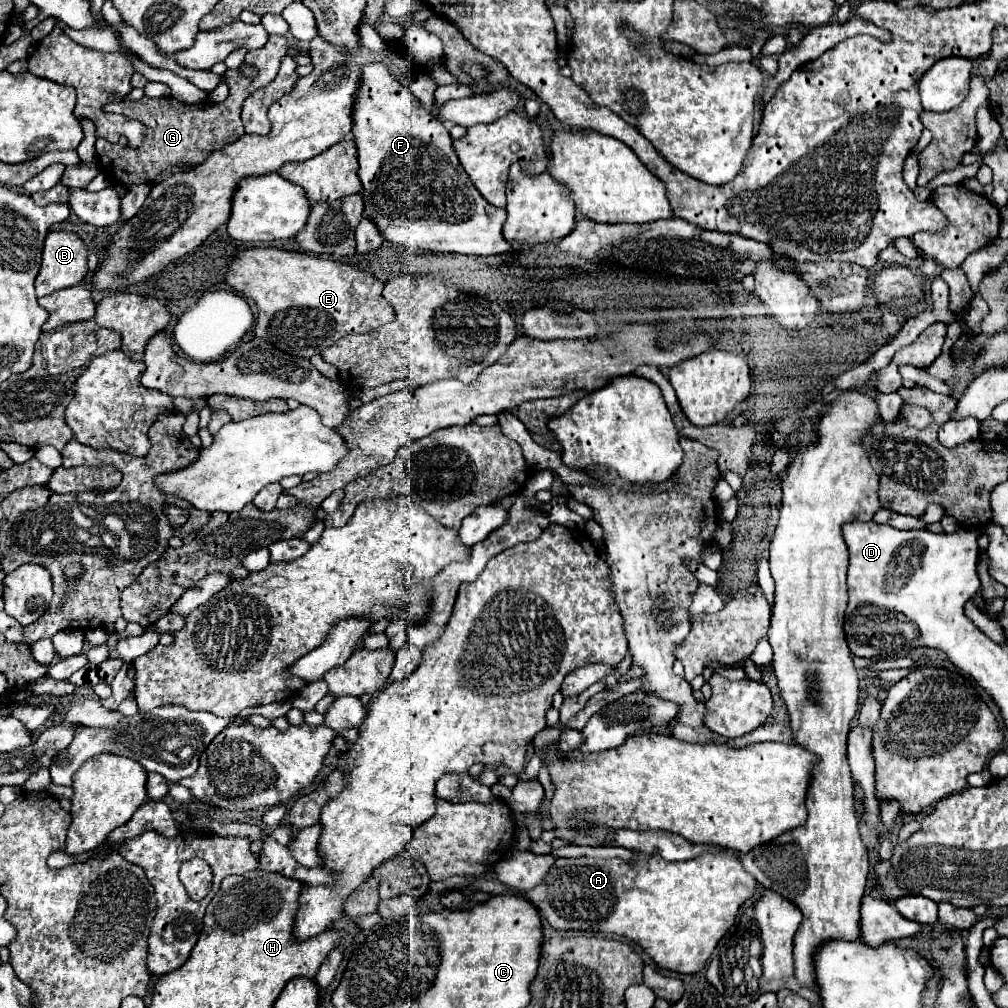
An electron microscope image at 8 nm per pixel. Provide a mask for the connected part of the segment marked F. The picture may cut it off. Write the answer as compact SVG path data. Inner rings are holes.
M384 64L364 66L362 88L352 116L366 216L376 222L386 240L416 251L474 256L524 248L502 236L506 210L492 206L476 190L452 148L452 138L444 124L422 108L414 94L394 80Z

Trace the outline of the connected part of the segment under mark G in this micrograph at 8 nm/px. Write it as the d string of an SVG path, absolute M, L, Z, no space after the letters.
M270 36L268 42L258 48L250 50L246 54L246 64L256 66L260 72L256 78L244 78L240 70L228 70L228 84L230 84L230 94L224 102L214 104L214 102L202 102L202 104L184 104L178 102L172 96L164 98L148 98L144 96L142 100L136 102L112 102L104 106L104 112L112 114L124 114L132 120L140 120L148 126L148 140L144 140L144 146L136 150L128 150L124 142L112 144L108 140L98 140L96 142L96 154L100 164L104 166L104 172L110 182L118 182L126 188L134 184L146 184L152 186L156 182L156 176L160 176L164 170L172 166L198 166L202 164L212 152L224 148L226 144L238 140L238 136L244 136L242 120L240 120L240 110L242 102L254 94L256 90L268 86L280 68L282 56L290 50L288 38L286 36Z

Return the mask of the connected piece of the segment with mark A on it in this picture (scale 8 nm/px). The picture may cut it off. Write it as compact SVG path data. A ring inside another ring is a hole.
M704 852L704 854L700 854L700 856L692 858L692 860L684 860L684 862L668 862L668 860L660 858L660 856L644 856L644 854L638 854L638 858L632 860L632 862L624 862L624 860L618 860L618 858L614 858L614 860L596 860L596 858L584 858L582 856L582 858L558 858L556 866L552 866L552 870L548 872L548 878L544 878L544 882L540 886L536 886L536 890L530 890L524 898L530 898L530 902L540 910L542 916L546 916L546 920L556 930L614 932L614 934L626 936L626 938L634 940L636 944L640 944L660 968L680 972L680 974L694 974L706 964L706 960L714 952L720 938L734 926L734 920L736 920L736 916L740 912L740 906L756 894L756 888L758 888L756 878L752 874L748 874L744 870L744 866L742 866L742 860L736 858L736 854L730 854L730 852Z

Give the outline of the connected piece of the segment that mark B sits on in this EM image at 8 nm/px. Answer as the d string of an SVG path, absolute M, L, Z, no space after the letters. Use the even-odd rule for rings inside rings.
M48 232L42 266L36 276L36 294L46 296L60 288L80 284L88 272L88 248L74 232Z

